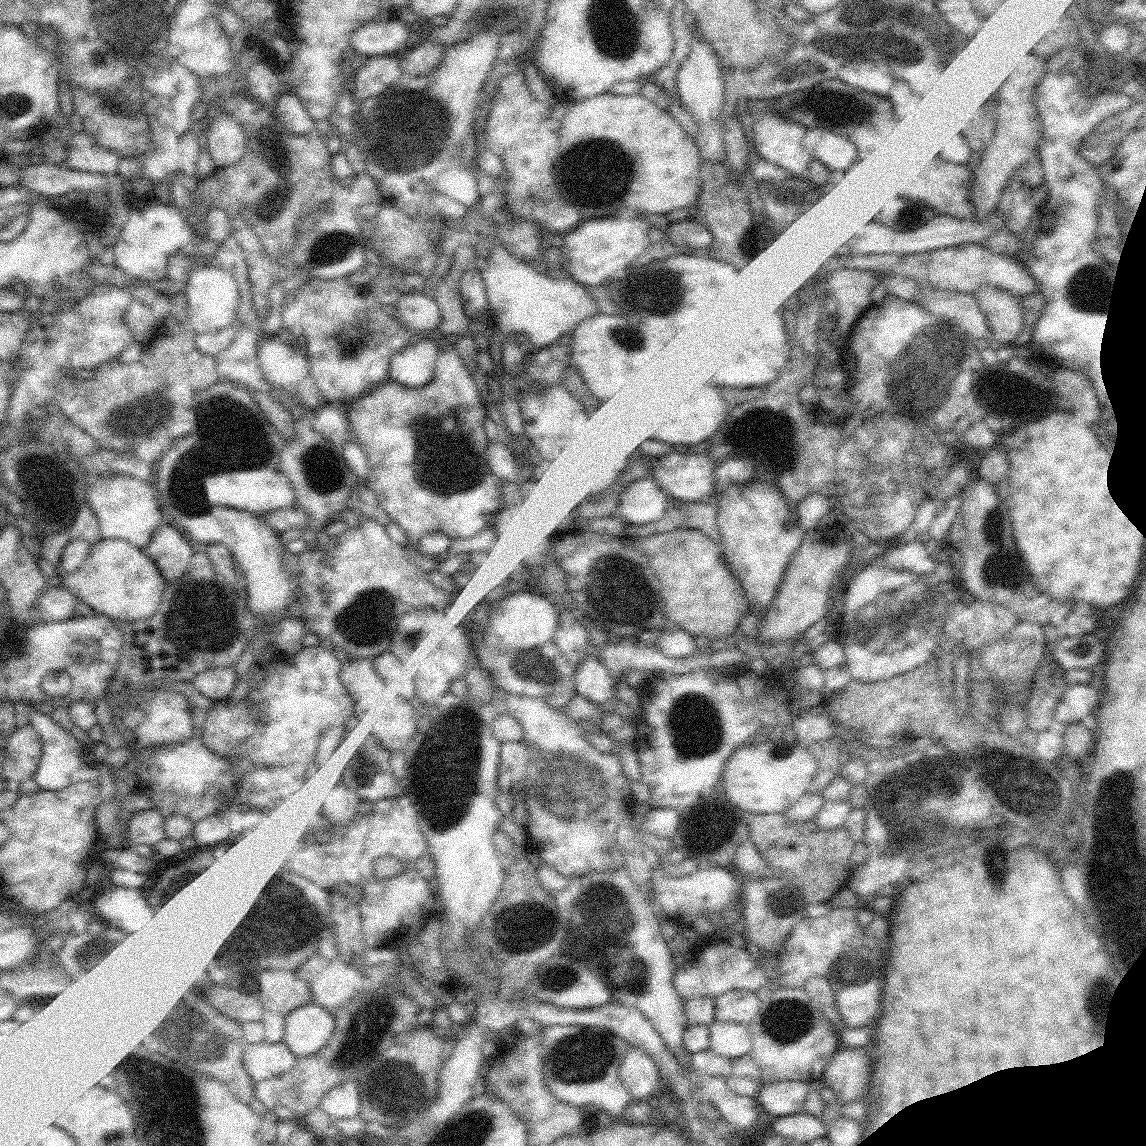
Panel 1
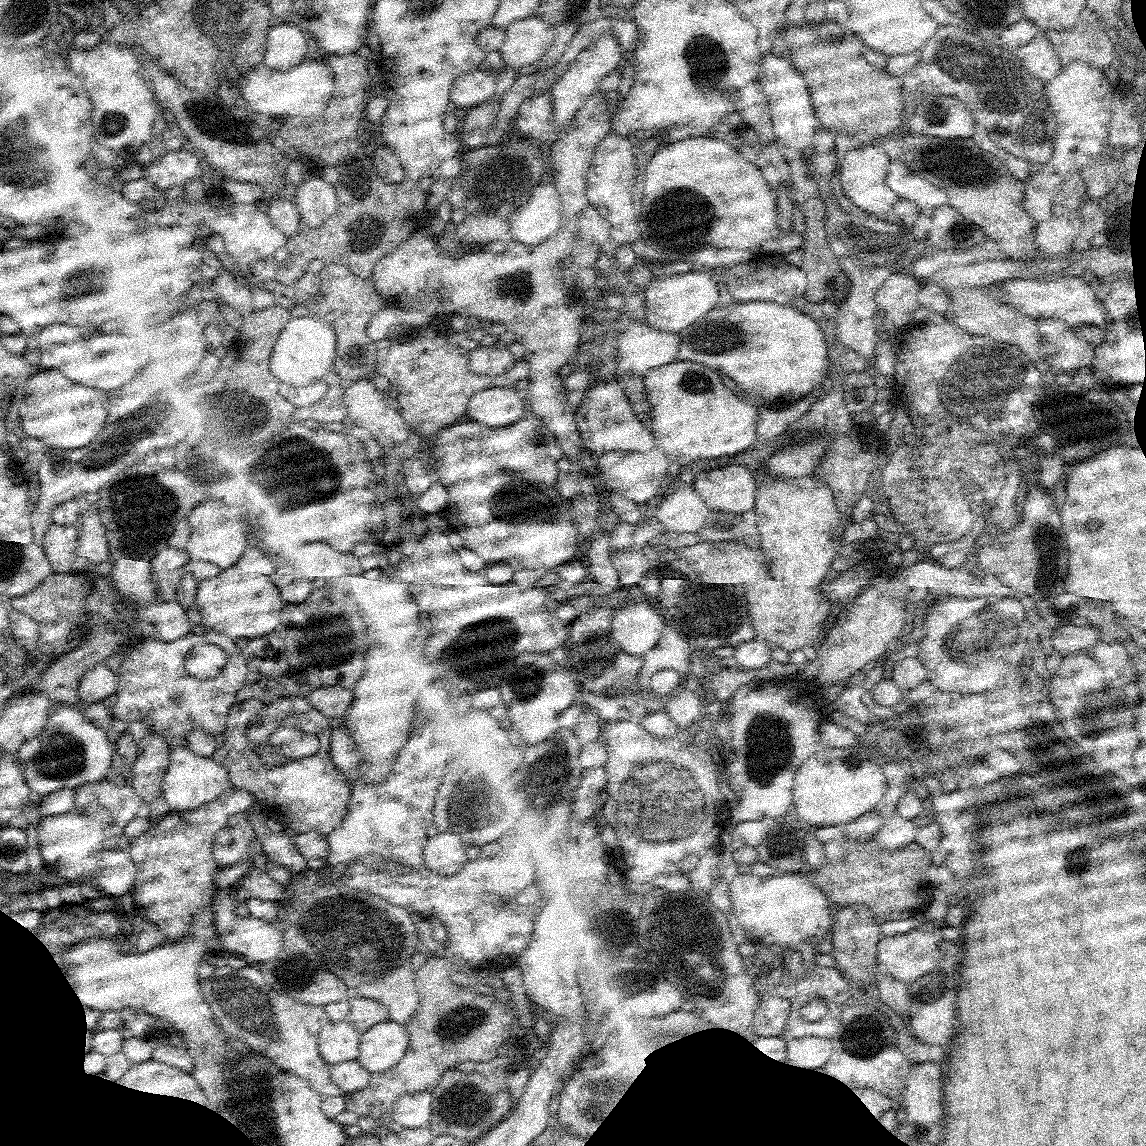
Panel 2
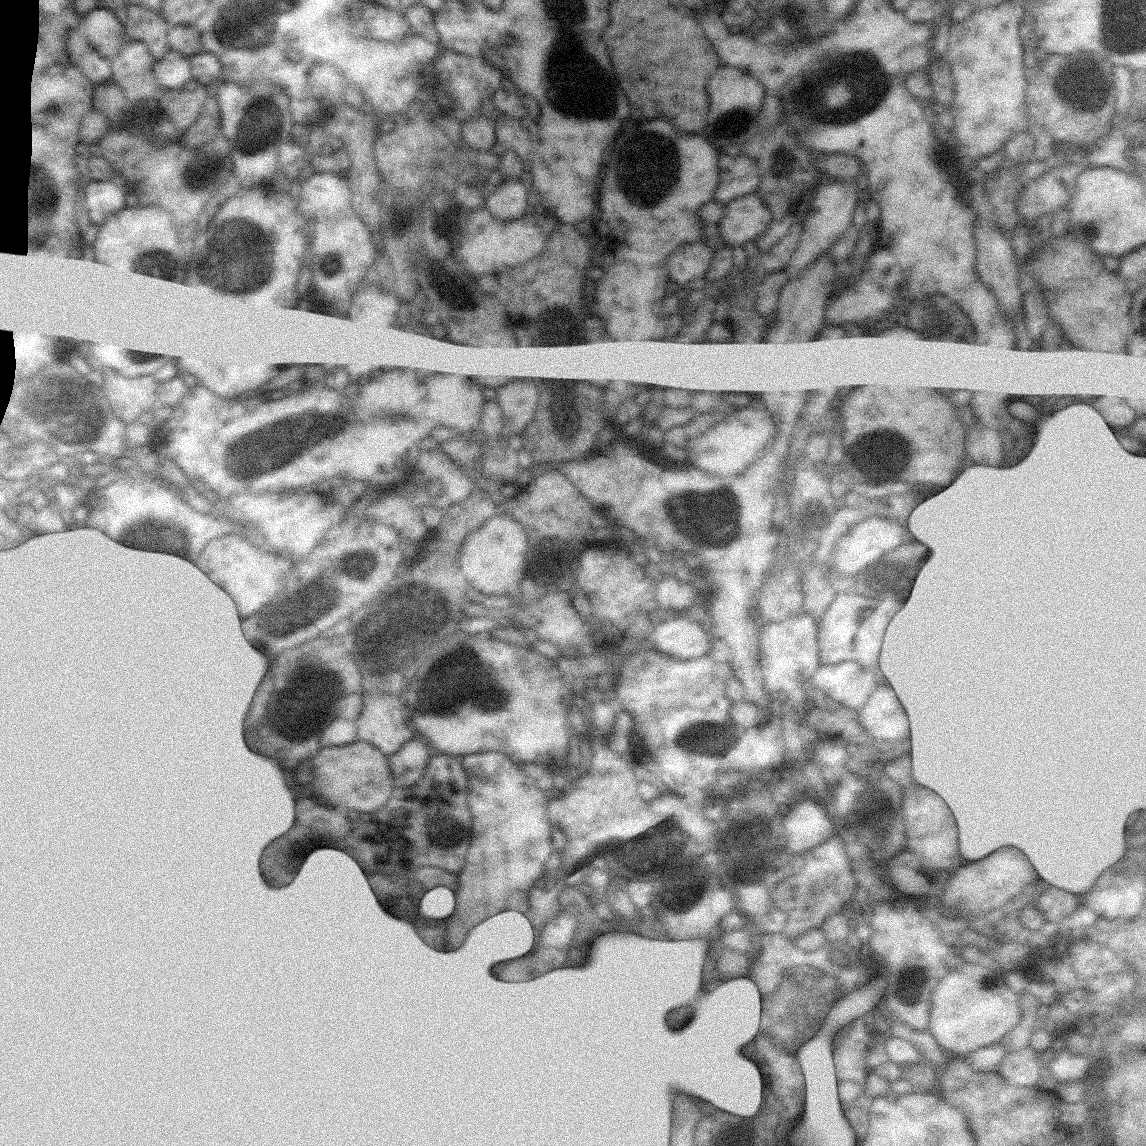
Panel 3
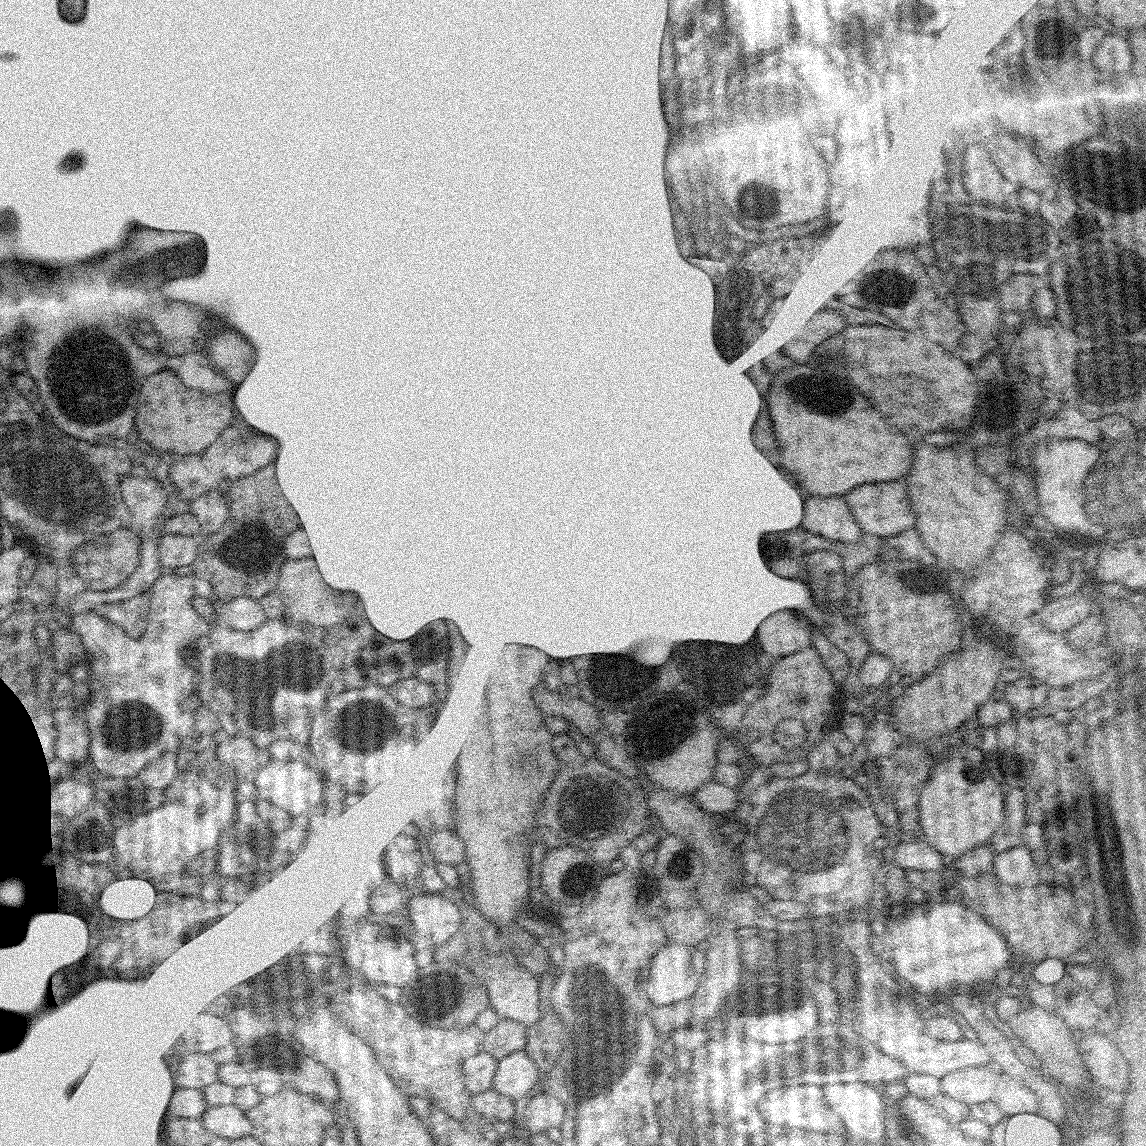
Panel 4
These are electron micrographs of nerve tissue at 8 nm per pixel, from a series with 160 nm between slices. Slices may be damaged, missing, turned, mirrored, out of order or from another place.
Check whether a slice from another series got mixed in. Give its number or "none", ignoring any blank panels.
none

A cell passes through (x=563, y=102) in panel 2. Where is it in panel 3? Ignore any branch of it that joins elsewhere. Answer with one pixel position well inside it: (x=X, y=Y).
(x=831, y=213)

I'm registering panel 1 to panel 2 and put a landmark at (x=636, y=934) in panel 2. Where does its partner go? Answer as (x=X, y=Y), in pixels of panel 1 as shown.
(x=557, y=925)

